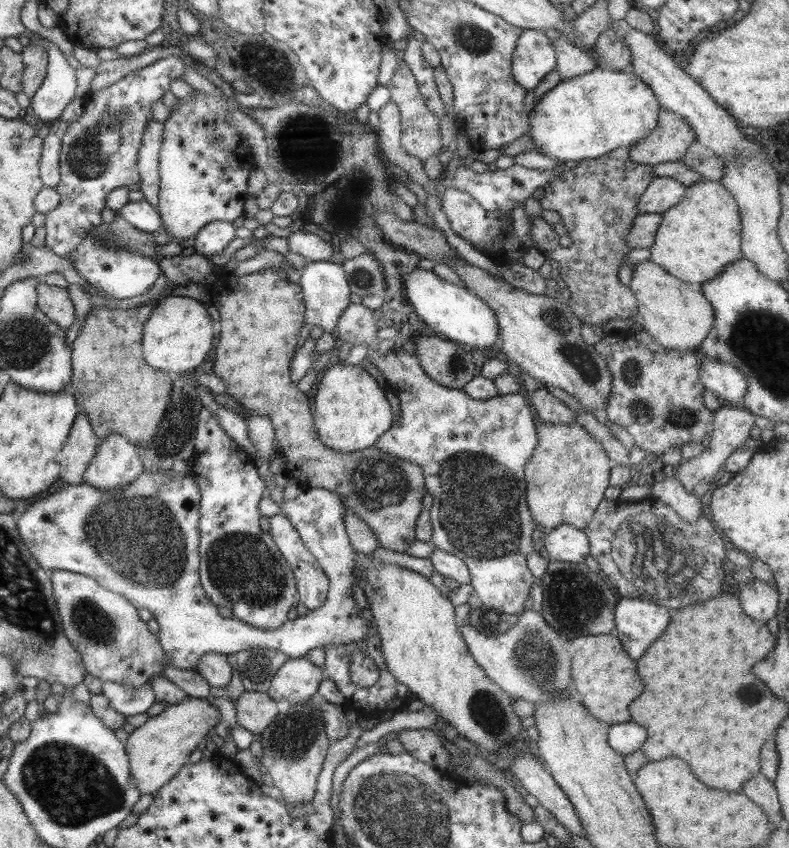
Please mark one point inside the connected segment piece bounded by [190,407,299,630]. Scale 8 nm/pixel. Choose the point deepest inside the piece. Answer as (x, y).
(241, 567)

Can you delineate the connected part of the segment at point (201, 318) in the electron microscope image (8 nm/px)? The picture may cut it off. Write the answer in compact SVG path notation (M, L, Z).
M169 296L152 310L152 315L143 326L142 354L146 363L155 370L172 376L189 373L198 368L214 344L214 311L204 303L188 297Z

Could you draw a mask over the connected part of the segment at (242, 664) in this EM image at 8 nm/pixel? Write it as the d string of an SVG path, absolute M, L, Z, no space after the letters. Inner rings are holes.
M270 648L237 652L238 672L246 691L267 693L277 670L289 659L287 654Z

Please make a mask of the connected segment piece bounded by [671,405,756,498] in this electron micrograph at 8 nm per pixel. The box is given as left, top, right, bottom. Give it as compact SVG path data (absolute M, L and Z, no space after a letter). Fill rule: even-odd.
M733 406L720 407L714 411L713 430L710 443L705 450L696 458L682 461L677 467L671 469L677 474L682 486L694 496L701 496L709 489L710 484L715 482L718 476L724 471L726 459L738 448L744 447L749 442L750 430L754 426L755 415L748 412L746 408L735 408Z

